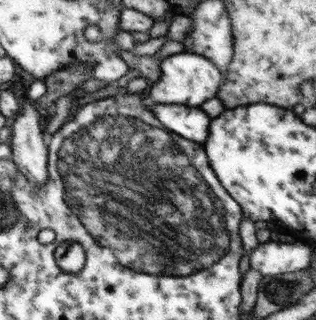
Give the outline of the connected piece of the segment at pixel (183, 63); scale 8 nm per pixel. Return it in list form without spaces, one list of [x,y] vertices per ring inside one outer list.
[[[181,52],[165,57],[161,61],[161,76],[156,82],[150,83],[146,90],[148,97],[157,103],[181,104],[191,108],[201,107],[207,99],[218,97],[224,74],[216,62],[194,52]]]

